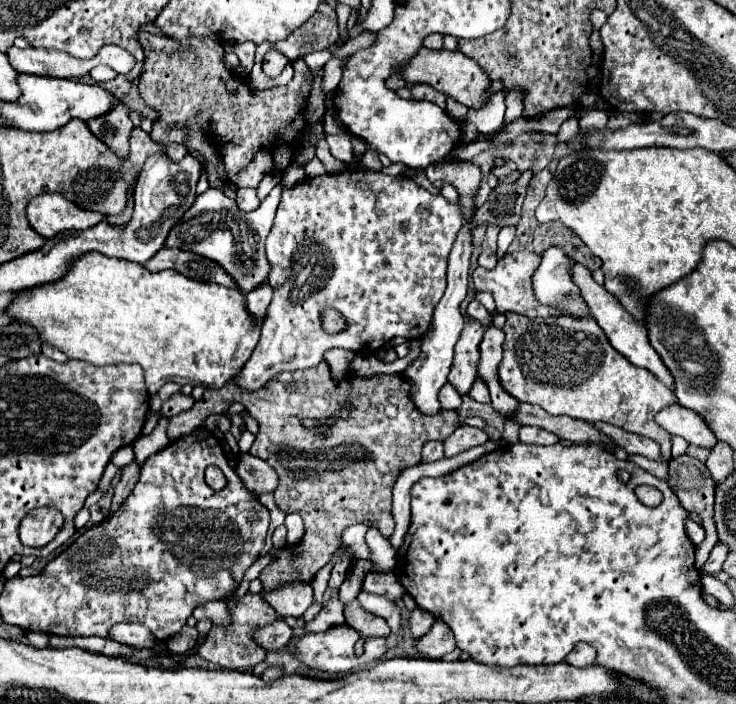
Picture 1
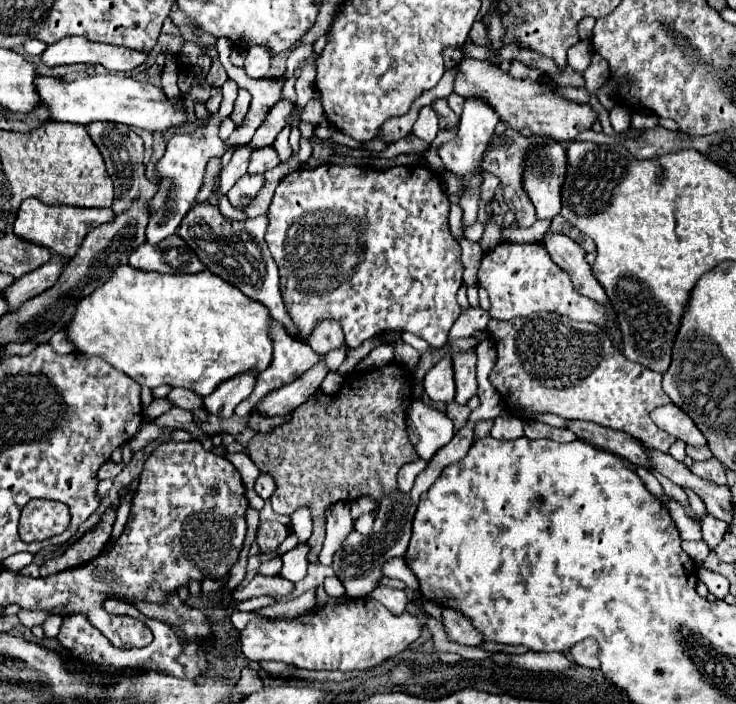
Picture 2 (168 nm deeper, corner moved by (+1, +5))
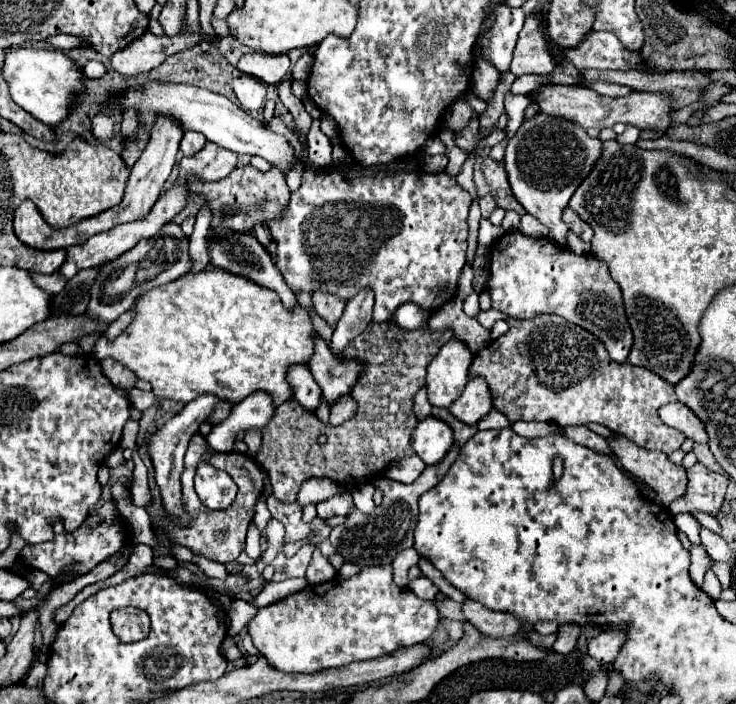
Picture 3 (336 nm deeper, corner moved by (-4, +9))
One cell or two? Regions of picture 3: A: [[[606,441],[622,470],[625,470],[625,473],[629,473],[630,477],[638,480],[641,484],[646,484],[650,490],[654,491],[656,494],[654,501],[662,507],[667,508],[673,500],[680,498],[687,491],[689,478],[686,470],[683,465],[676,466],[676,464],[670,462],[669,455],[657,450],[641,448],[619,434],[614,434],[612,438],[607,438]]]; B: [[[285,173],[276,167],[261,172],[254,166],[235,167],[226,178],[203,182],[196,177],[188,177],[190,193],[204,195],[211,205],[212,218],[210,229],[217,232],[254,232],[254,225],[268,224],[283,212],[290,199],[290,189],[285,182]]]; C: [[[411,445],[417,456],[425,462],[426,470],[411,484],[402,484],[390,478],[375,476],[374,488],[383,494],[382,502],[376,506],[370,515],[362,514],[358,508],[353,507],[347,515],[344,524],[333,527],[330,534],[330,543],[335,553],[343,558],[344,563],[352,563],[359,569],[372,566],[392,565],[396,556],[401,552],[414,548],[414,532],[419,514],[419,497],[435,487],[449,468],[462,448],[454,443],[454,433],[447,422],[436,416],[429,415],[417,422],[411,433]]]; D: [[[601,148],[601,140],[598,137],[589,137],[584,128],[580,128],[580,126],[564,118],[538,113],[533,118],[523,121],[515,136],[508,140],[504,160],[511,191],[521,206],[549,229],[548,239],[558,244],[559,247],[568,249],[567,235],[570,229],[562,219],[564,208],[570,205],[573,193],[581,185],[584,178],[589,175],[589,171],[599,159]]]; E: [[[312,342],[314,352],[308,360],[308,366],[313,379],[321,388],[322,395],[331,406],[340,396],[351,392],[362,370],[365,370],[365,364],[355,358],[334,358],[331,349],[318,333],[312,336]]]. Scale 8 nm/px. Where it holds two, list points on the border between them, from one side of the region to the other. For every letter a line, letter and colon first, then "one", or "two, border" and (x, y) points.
A: one
B: one
C: two, border (453, 442), (440, 460), (435, 464), (426, 466)
D: one
E: one

